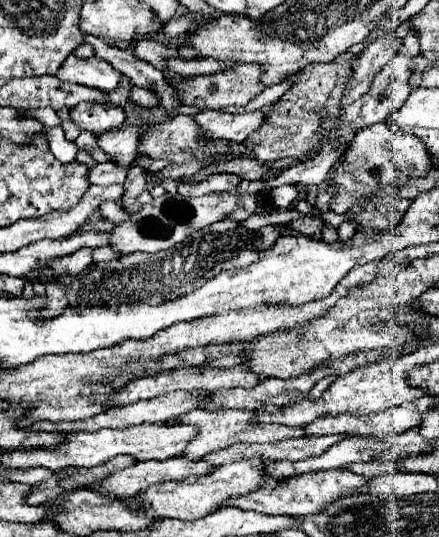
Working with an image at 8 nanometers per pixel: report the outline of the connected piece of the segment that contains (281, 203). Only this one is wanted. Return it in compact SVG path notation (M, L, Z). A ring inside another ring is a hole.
M280 185L272 189L272 203L276 209L290 209L296 203L298 195L298 185Z

